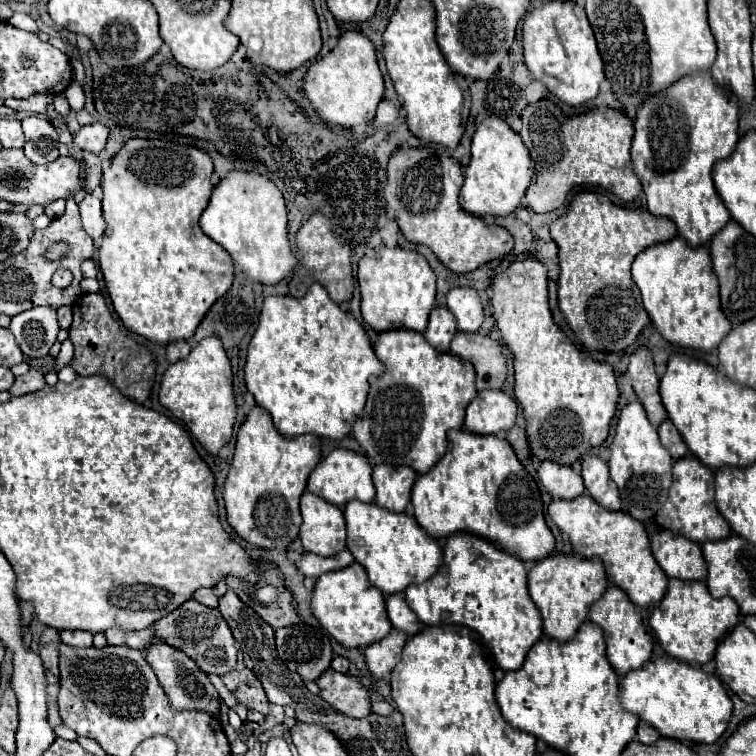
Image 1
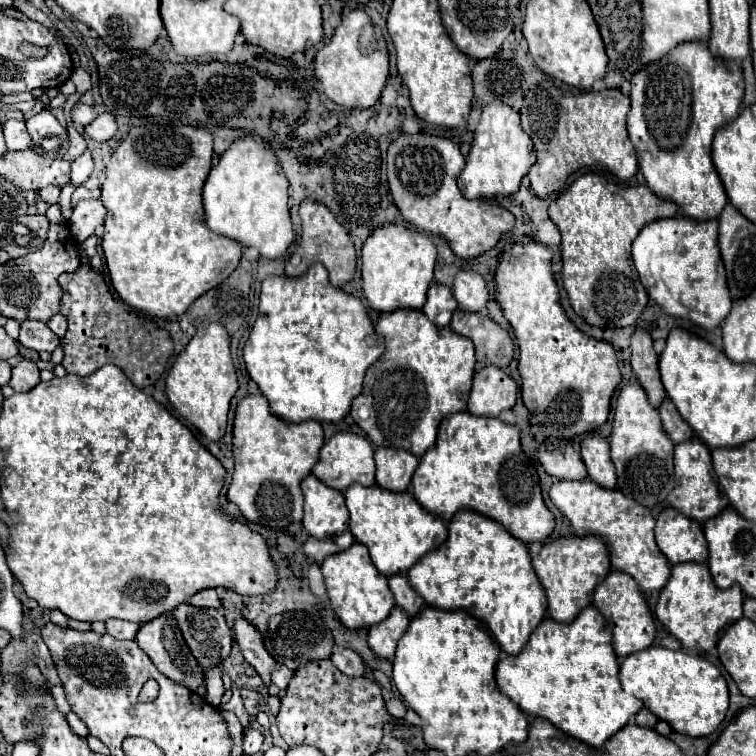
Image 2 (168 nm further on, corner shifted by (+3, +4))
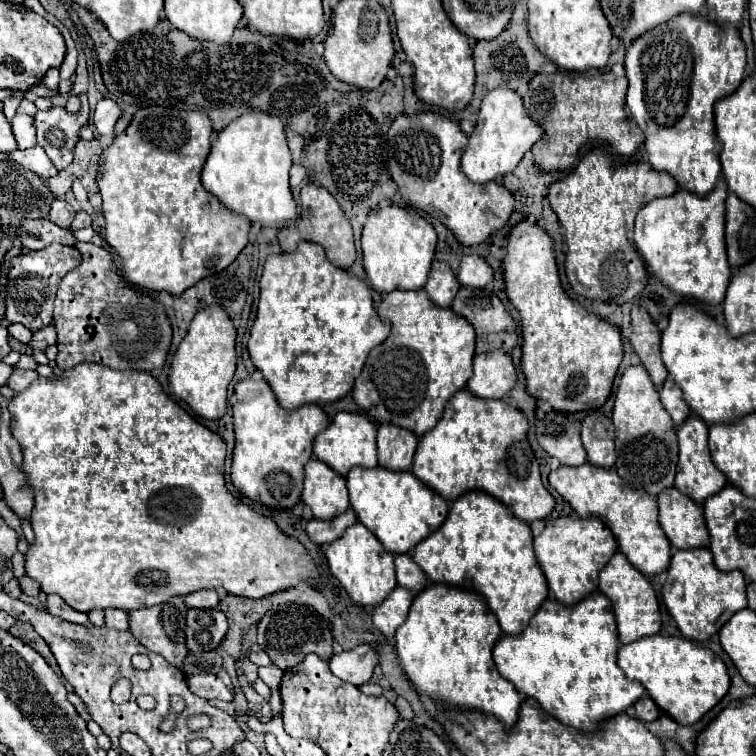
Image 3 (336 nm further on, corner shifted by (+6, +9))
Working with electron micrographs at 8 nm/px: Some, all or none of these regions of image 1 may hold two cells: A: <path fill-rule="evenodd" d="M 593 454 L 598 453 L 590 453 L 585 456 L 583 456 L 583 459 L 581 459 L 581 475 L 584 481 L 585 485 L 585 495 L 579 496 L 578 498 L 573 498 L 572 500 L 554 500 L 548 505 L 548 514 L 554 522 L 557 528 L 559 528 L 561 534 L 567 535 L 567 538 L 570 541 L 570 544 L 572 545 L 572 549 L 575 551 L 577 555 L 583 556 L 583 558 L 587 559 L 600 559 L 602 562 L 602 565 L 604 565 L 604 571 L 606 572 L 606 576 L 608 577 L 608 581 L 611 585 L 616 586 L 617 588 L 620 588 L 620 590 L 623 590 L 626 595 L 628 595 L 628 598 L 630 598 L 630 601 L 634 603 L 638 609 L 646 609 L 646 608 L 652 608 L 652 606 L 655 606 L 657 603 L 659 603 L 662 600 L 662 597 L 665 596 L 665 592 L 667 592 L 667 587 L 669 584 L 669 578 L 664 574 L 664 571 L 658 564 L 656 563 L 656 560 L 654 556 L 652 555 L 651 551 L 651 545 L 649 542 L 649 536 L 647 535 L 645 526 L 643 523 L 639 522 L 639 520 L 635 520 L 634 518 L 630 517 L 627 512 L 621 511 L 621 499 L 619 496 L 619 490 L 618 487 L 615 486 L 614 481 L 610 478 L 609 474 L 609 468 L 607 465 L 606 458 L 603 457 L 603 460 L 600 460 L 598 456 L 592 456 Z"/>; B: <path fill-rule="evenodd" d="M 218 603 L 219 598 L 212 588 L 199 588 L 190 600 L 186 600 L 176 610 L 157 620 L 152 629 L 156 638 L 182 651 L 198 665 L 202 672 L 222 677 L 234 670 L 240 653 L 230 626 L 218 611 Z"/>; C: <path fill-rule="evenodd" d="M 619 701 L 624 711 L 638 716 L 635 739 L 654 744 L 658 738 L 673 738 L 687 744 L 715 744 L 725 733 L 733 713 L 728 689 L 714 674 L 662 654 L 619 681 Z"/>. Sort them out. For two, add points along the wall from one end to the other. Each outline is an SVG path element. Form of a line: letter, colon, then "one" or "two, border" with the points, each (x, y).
A: two, border (586, 494), (606, 509), (620, 511)
B: two, border (192, 597), (203, 605), (217, 607)
C: two, border (639, 721), (642, 720), (649, 723), (660, 737)

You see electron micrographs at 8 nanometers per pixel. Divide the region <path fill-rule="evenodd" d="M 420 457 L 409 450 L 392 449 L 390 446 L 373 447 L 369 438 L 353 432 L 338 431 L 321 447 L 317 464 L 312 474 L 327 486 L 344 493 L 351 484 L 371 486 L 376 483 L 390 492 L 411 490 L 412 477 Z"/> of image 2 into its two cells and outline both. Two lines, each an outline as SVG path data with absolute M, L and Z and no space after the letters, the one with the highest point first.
M346 430L338 431L321 447L318 462L315 464L312 474L327 486L342 493L351 484L359 483L362 486L371 486L376 483L375 449L376 447L373 447L366 435L360 436Z
M378 446L374 451L376 484L390 492L411 490L412 477L420 457L409 450Z

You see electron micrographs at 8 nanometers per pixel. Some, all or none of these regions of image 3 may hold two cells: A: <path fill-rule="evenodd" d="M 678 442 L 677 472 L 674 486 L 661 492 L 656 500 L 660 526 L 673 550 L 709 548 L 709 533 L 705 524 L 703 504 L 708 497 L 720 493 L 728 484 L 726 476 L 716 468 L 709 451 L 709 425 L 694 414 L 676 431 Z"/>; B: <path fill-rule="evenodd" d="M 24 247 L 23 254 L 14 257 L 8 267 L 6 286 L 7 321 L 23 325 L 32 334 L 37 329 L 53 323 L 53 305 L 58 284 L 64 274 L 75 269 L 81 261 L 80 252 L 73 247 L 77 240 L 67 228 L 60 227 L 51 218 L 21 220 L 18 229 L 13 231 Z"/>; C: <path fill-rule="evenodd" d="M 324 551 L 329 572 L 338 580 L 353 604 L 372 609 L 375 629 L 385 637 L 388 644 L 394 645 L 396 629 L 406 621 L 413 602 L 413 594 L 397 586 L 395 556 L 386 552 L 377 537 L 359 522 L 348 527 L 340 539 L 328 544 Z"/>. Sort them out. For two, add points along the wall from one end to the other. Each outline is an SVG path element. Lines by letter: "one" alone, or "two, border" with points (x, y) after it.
A: two, border (673, 486), (691, 500), (702, 505)
B: two, border (72, 246), (52, 242), (41, 249), (24, 251)
C: two, border (396, 585), (388, 596), (372, 609)

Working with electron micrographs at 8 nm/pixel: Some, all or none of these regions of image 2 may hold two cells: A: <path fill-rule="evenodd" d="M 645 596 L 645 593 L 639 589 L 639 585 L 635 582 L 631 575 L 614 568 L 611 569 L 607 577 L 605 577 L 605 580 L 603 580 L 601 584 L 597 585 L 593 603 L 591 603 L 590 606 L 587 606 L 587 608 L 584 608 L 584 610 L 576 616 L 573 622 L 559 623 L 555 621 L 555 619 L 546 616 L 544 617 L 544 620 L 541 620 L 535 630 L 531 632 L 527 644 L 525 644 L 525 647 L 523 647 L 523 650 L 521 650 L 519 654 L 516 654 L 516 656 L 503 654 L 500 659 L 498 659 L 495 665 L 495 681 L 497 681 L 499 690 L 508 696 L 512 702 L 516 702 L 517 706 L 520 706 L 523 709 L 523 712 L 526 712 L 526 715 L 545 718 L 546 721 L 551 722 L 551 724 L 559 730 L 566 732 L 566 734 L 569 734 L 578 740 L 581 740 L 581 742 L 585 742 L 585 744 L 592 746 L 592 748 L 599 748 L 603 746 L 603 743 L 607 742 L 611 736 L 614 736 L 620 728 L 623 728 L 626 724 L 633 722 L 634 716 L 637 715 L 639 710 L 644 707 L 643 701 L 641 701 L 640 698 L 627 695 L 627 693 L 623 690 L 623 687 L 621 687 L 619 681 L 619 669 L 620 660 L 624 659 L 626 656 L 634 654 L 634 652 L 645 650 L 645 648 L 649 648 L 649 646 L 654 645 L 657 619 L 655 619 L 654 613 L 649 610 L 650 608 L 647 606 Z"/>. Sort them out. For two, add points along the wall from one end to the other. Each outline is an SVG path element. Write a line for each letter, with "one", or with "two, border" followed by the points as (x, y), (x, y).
A: two, border (593, 603), (611, 627), (612, 647), (614, 654), (619, 660)

